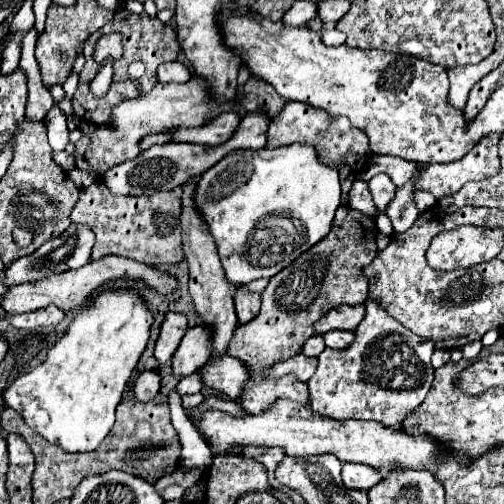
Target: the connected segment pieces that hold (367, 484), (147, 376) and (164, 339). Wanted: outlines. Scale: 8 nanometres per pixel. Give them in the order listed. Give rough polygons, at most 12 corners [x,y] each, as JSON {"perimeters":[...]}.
{"perimeters":[[[343,465],[347,489],[371,489],[383,479],[369,465]],[[143,371],[133,385],[139,401],[159,393],[157,371]],[[165,313],[155,359],[167,363],[187,331],[181,313]]]}

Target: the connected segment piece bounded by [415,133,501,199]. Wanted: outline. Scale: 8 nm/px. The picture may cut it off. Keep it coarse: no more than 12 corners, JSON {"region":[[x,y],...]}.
{"region":[[491,133],[447,165],[427,165],[415,187],[441,199],[467,181],[499,173],[499,139]]}

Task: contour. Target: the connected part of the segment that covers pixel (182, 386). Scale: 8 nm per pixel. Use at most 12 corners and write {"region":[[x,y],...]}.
{"region":[[197,373],[176,386],[181,396],[198,393],[202,381]]}

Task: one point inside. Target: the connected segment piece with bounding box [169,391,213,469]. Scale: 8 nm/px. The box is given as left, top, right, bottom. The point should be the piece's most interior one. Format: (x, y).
(195, 452)

